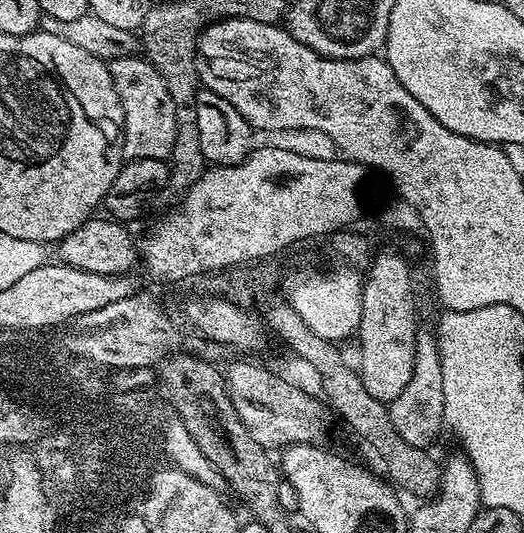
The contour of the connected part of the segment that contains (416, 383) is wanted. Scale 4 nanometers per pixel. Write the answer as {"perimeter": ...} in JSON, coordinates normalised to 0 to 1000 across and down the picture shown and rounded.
{"perimeter":[[[794,621],[788,709],[781,709],[773,732],[765,732],[765,739],[758,739],[758,747],[744,752],[742,764],[750,801],[758,814],[765,814],[765,822],[773,822],[773,829],[781,829],[781,837],[815,841],[836,822],[838,809],[847,809],[849,724],[842,724],[842,664],[828,621]]]}

